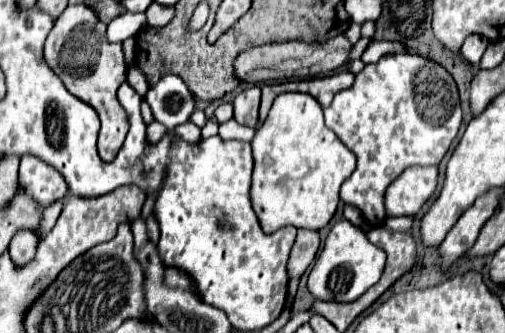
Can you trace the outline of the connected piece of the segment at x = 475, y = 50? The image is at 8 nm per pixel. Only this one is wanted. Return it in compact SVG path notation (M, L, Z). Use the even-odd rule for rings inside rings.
M479 34L468 36L460 49L463 58L472 66L477 67L482 59L482 56L489 44L489 40Z

